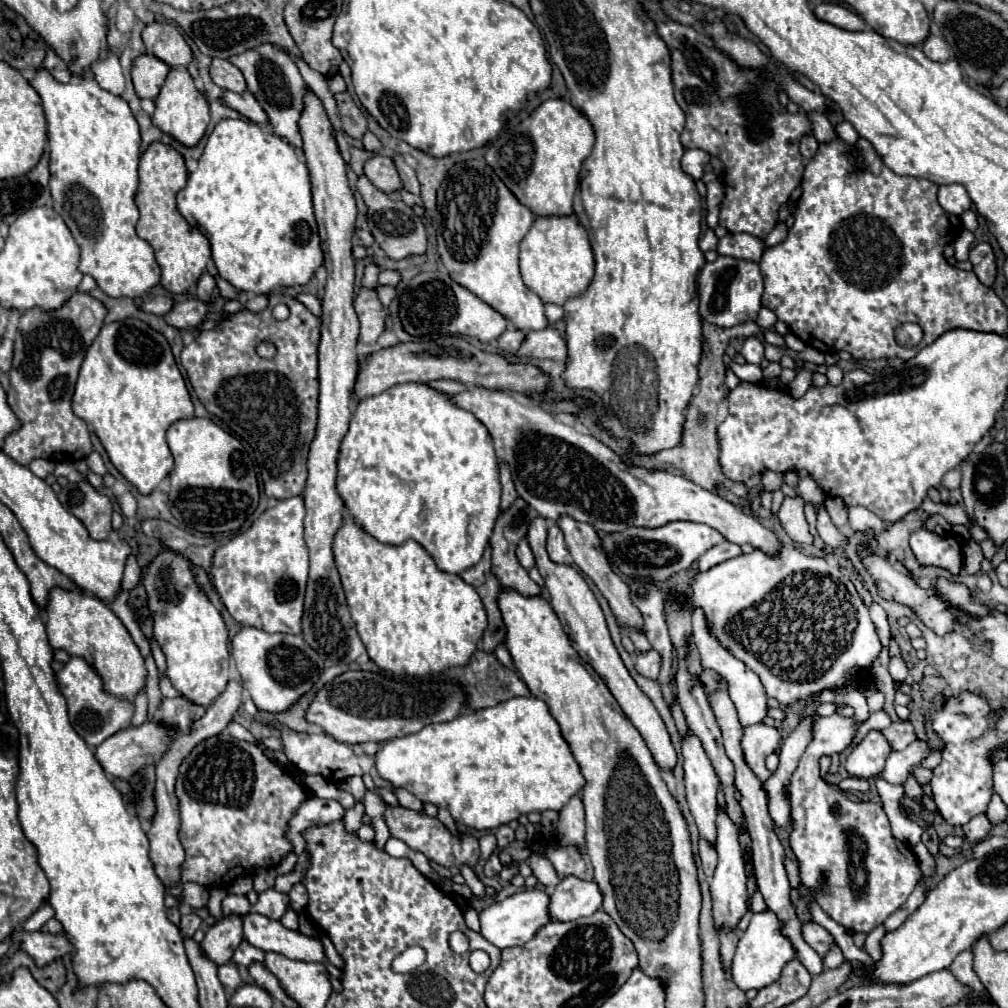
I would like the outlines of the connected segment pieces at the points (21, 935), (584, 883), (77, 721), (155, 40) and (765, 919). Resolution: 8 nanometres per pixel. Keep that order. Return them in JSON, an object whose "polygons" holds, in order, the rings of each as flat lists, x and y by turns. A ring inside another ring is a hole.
{"polygons":[[[18,928,12,932,12,940,18,940,22,944,22,950,26,950,34,958,36,966,46,966,48,962,72,952,72,942,70,942,68,934,64,934,64,932,60,932,60,934,42,934,42,932,26,934,24,930]],[[576,876,564,878,550,896,550,916,560,922,592,916,602,908,602,894,596,880,580,880]],[[70,658,56,674,56,678,60,692,68,700,70,724,90,748,100,746,100,742,132,724,134,702,124,702,124,698,112,698,112,694,104,694,104,684,100,682,100,676,96,674,96,670,92,670,92,666,88,666,88,662,84,662,84,658]],[[156,20,142,30,142,40,150,54,166,62,168,66,188,66,192,60,192,50,170,22]],[[762,910,760,914,752,916,748,930,740,936,736,956,732,962,732,978,744,992,750,988,760,990,760,988,776,982,780,978,782,966,788,960,792,960,794,956,796,954,792,954,792,942,788,942,788,938,784,938,784,934,780,930,780,918,776,918,776,914,772,914,772,910]]]}

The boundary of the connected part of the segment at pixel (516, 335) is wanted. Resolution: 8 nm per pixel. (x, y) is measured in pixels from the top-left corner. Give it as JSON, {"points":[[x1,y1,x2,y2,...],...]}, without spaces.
{"points":[[516,328,506,330,506,332,498,338,498,348,500,348,502,352,516,352,516,350,520,348,520,342,524,342,524,338,526,338,526,334,524,334,522,330,516,330]]}

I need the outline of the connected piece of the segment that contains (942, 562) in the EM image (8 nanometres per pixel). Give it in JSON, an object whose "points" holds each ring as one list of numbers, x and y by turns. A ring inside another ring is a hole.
{"points":[[926,526,914,530,910,536,910,548,920,564,940,566,958,574,962,570,962,542,954,534,940,536]]}

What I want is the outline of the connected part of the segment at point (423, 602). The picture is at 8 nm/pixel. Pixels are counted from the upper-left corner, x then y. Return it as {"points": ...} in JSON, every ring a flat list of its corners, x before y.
{"points":[[346,516,338,528,332,550,352,620,356,622,368,656,382,670,424,676,468,662,476,650,478,638,486,628,486,612,476,590,460,576,438,570,434,558,416,540,406,540,398,546,378,542,364,532,364,528,356,524,352,516]]}

